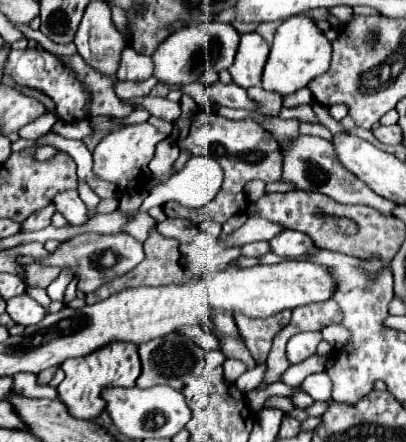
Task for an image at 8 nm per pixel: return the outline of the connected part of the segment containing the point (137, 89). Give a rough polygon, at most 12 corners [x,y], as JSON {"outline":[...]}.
{"outline":[[157,80],[115,82],[121,100],[143,98],[151,92]]}

